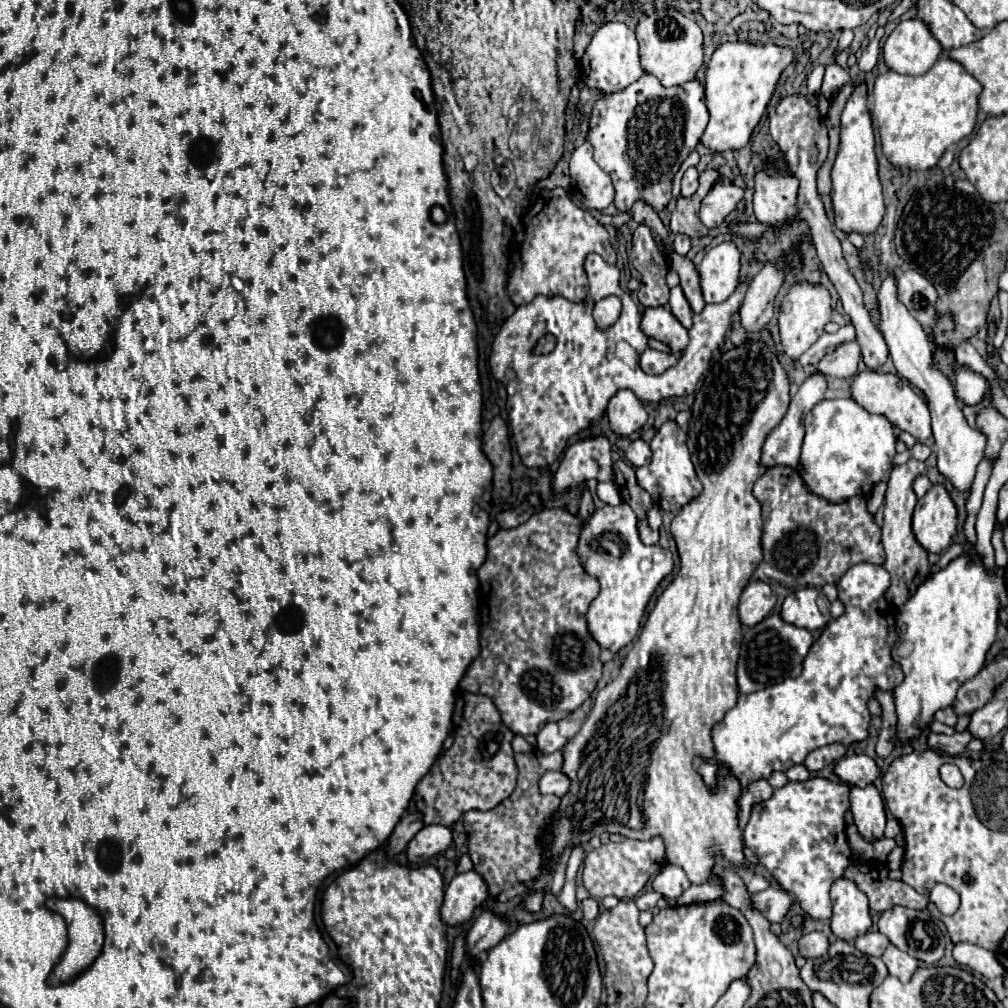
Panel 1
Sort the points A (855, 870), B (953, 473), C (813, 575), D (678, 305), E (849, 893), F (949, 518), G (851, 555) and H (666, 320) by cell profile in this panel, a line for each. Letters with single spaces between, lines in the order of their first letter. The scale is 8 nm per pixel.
A
B
C G
D
E
F
H

